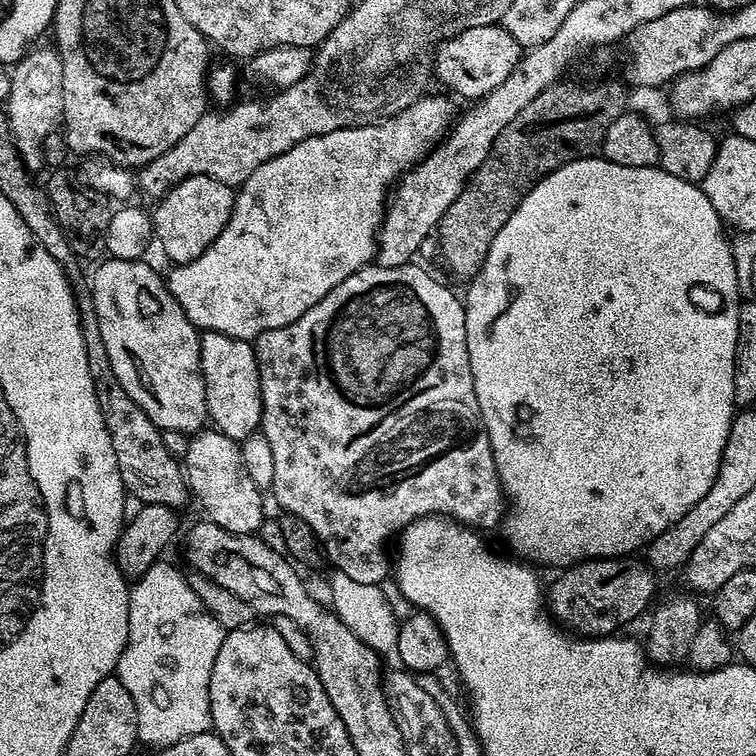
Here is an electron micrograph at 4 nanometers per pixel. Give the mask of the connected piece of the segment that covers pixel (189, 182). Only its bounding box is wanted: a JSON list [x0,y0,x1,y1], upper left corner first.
[150,176,235,265]

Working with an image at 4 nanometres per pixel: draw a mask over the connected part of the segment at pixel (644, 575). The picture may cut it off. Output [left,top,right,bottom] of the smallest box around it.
[547,555,657,638]

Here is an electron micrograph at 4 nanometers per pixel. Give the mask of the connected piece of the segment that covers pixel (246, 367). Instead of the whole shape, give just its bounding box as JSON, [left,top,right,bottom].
[200,332,262,442]

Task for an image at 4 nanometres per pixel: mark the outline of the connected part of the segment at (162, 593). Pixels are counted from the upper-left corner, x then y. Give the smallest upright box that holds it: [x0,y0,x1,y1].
[114,563,225,750]

